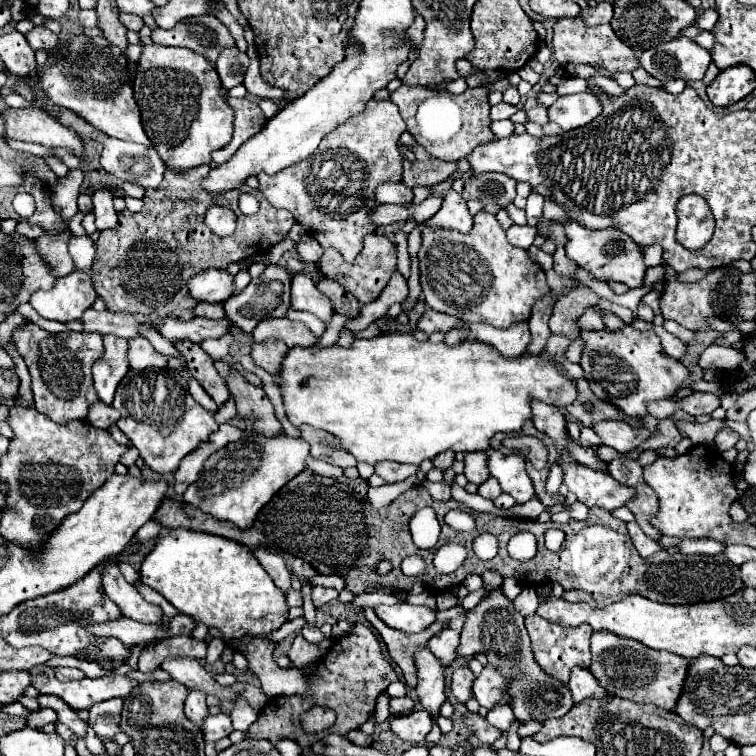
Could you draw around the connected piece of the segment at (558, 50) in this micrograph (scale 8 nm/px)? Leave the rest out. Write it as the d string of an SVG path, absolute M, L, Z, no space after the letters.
M574 16L574 18L560 18L558 24L554 24L554 38L552 38L552 52L556 56L556 60L560 62L560 66L574 76L574 66L576 64L602 64L604 68L608 68L610 72L632 72L638 66L638 56L636 52L626 46L624 42L618 40L618 36L612 32L610 24L602 24L596 28L590 28L588 24L584 24L582 16Z

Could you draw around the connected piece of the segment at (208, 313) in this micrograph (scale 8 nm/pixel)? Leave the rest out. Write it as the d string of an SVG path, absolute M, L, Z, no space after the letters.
M200 302L194 308L194 314L196 316L202 316L202 318L218 320L218 318L224 318L224 308L222 308L222 304L206 304L206 302Z

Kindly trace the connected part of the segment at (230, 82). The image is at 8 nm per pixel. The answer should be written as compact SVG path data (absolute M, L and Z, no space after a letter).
M238 48L224 50L216 60L216 72L226 90L242 84L246 68L248 68L248 54L240 52Z

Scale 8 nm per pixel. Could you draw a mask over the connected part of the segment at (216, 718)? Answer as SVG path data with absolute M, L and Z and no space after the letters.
M210 714L204 718L202 722L202 732L204 732L204 740L206 742L216 742L220 738L226 738L232 732L232 724L230 724L230 716L226 714Z

